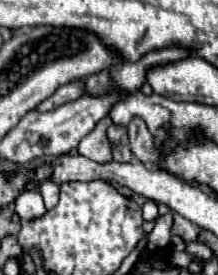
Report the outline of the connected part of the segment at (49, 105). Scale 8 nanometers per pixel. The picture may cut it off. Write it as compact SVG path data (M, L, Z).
M72 81L72 83L66 83L62 85L52 97L48 97L42 105L38 105L40 111L52 111L64 103L74 101L85 95L84 81Z

